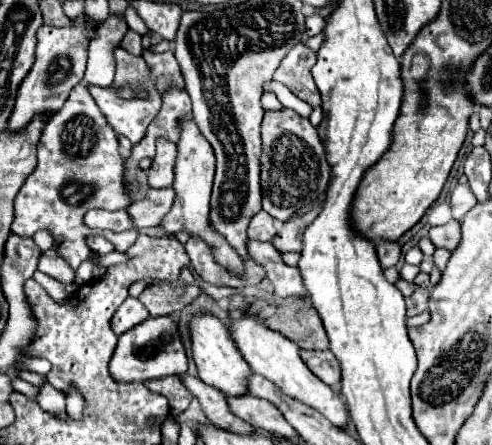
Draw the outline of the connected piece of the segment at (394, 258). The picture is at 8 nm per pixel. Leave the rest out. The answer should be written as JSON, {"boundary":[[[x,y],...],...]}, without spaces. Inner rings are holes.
{"boundary":[[[380,239],[378,241],[378,259],[382,263],[382,267],[392,267],[398,263],[402,251],[400,251],[400,243],[398,241],[388,241],[388,239]]]}

